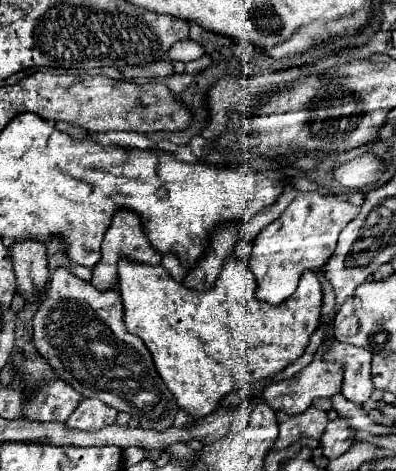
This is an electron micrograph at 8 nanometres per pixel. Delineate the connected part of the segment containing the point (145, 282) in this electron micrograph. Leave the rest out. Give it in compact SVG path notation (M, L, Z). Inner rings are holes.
M236 255L228 257L214 289L196 293L174 281L162 265L142 265L122 259L118 263L118 289L124 301L124 323L130 333L140 337L152 353L154 365L166 387L174 393L176 403L194 421L214 413L220 407L224 395L249 387L258 381L270 381L304 355L310 335L320 327L322 309L322 285L314 271L304 271L296 293L282 305L270 305L254 297L256 279L250 267Z

